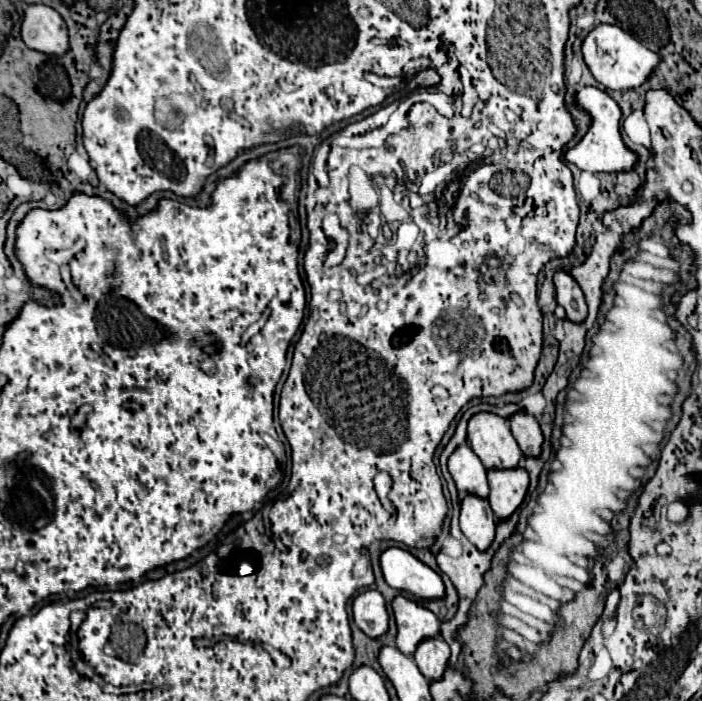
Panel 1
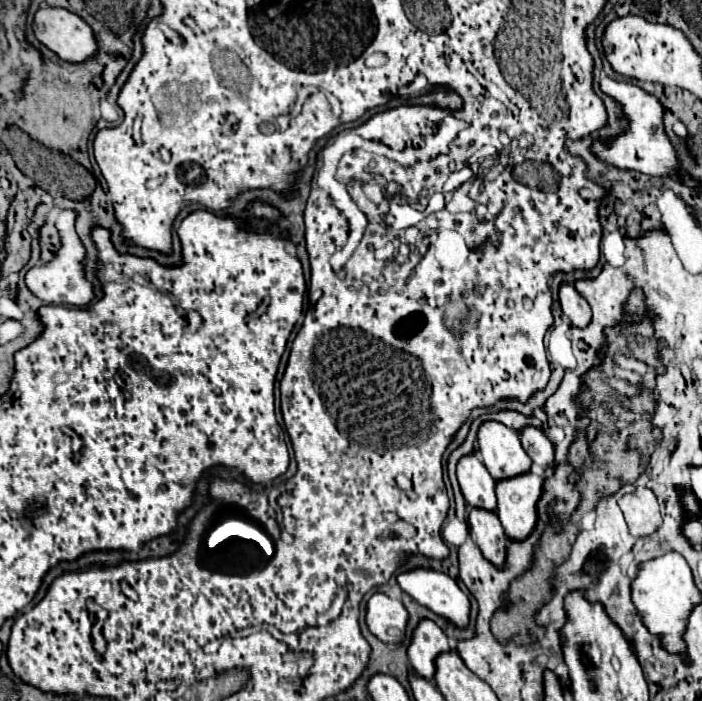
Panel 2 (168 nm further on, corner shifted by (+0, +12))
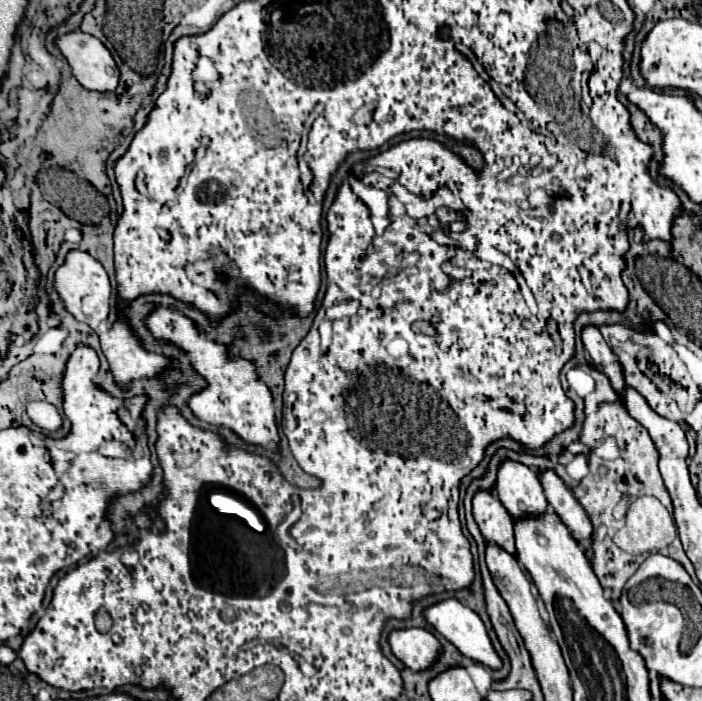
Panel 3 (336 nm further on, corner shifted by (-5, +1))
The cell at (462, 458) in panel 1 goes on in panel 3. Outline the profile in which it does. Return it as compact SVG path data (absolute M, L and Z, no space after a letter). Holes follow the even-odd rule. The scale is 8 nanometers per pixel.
M480 491L474 495L472 507L474 507L474 519L484 539L516 557L514 519L506 515L506 509L502 507L502 503L498 503L498 499L490 491Z

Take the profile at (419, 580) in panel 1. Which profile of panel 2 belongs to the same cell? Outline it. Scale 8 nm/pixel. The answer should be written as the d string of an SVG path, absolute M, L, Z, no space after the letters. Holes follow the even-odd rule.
M417 566L399 572L397 582L403 592L413 596L419 604L427 606L431 612L447 618L449 622L461 628L467 626L471 608L469 600L449 574Z

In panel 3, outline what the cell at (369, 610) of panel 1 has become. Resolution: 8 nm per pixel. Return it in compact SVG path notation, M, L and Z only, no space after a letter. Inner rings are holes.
M416 627L392 631L390 645L392 653L412 671L422 671L432 667L442 655L440 641L426 629L416 629Z

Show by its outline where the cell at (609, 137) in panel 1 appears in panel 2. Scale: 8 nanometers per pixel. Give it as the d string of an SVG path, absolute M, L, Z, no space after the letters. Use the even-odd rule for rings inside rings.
M601 78L599 82L601 92L611 96L623 110L623 116L627 120L627 128L613 138L597 138L591 144L593 156L597 156L601 162L607 162L621 170L637 170L641 174L649 176L671 176L677 172L679 162L675 156L675 150L669 142L669 138L663 132L663 106L659 100L645 90L641 90L637 84L631 82L619 82L613 78Z

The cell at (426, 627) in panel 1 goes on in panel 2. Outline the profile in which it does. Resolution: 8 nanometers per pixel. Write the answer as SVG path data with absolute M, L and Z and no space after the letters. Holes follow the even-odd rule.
M421 618L411 634L411 644L407 646L409 662L417 674L427 680L433 678L433 656L437 656L441 648L451 648L447 634L433 620Z

